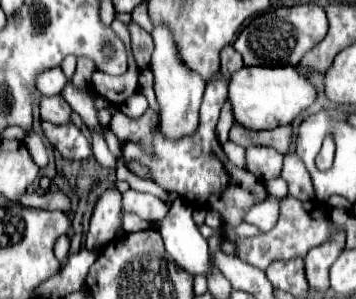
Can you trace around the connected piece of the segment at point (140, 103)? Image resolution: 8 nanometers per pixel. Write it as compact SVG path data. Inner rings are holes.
M135 92L127 102L125 106L121 106L121 112L127 114L129 118L139 118L143 116L147 110L147 98L141 94L141 92Z

